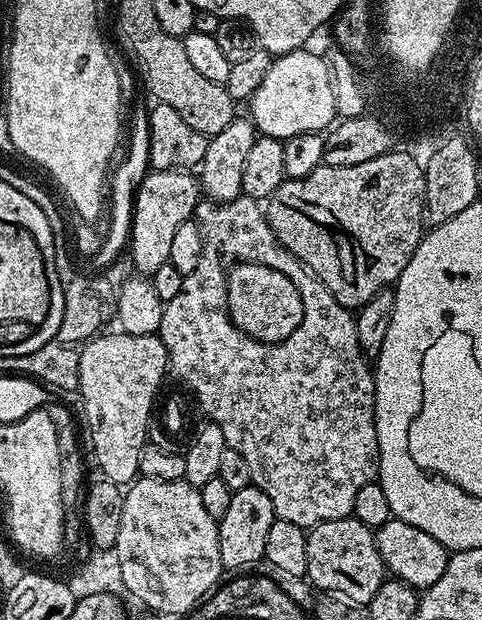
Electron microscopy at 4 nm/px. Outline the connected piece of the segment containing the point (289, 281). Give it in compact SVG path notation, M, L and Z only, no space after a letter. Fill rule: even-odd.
M255 262L235 263L226 278L229 316L241 331L262 343L283 342L303 322L304 304L293 277Z

